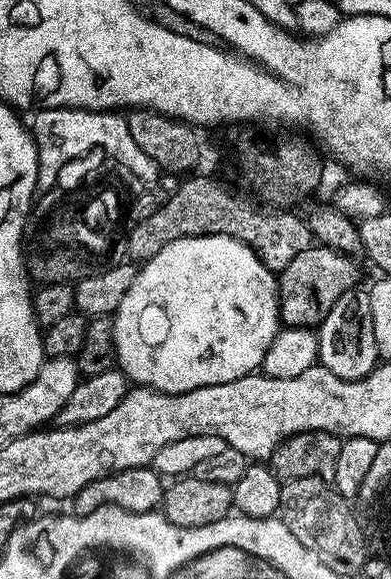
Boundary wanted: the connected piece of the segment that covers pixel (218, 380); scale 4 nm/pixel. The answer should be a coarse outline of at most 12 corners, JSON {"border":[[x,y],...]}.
{"border":[[181,237],[115,311],[117,367],[170,395],[262,368],[279,281]]}

